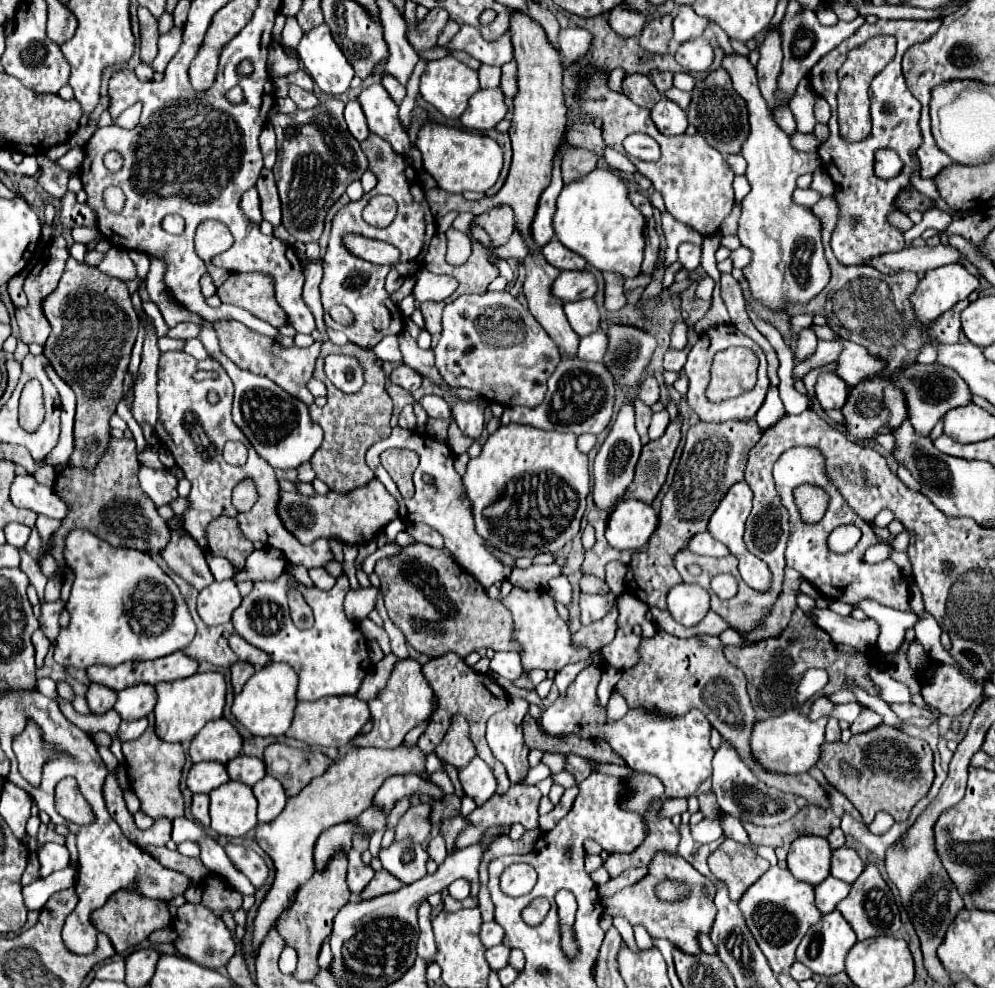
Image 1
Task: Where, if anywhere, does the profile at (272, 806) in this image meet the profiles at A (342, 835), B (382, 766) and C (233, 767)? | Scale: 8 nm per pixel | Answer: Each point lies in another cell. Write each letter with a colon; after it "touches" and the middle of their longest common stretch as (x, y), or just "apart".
A: apart
B: touches (278, 815)
C: touches (259, 780)

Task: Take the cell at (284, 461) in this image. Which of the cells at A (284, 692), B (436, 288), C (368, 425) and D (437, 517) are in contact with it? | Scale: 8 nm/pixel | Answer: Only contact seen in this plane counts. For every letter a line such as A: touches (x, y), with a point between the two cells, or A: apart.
A: apart
B: apart
C: touches (321, 429)
D: apart

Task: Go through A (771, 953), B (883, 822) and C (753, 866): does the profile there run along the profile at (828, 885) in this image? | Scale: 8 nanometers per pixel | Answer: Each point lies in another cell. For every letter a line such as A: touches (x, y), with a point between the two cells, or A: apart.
A: touches (815, 904)
B: apart
C: apart

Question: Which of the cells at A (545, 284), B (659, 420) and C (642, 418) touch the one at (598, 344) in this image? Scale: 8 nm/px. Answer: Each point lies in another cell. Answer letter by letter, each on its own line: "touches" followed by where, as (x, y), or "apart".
A: touches (578, 346)
B: apart
C: apart

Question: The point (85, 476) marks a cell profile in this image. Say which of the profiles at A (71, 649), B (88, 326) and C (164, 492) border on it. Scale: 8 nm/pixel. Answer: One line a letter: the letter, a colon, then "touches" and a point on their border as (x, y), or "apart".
A: touches (109, 543)
B: touches (83, 466)
C: touches (141, 486)

